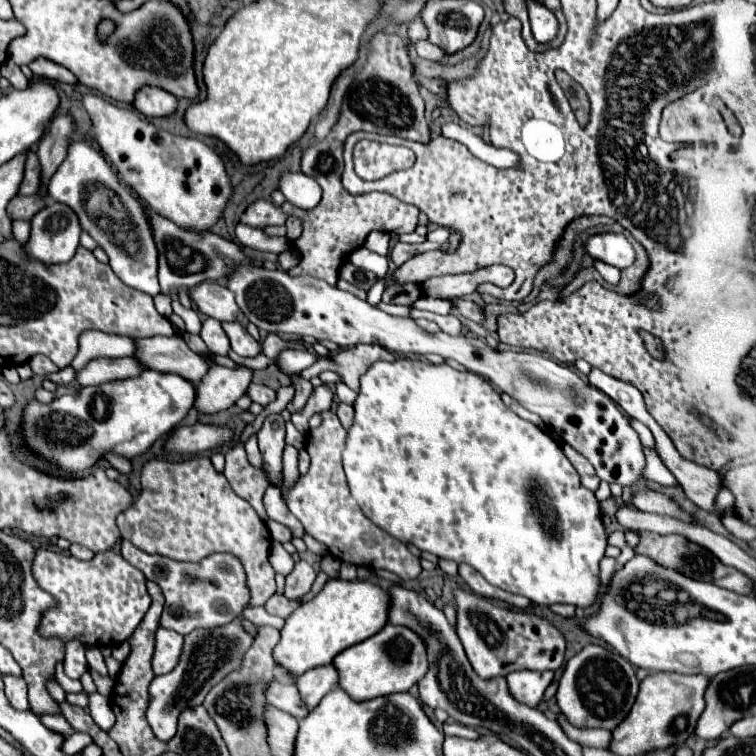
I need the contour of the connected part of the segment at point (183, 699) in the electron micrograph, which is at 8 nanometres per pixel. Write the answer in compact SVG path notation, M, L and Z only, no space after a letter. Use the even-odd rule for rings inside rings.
M233 620L233 624L225 624L221 628L211 628L211 630L197 628L197 632L189 632L185 636L179 664L171 672L157 676L149 686L151 702L147 708L147 720L157 740L165 742L175 736L177 716L181 714L181 710L201 704L207 692L215 684L219 684L229 672L241 668L241 660L251 644L253 644L253 636L243 628L241 620Z

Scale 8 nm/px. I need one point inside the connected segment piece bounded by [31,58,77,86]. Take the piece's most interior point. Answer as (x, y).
(42, 68)

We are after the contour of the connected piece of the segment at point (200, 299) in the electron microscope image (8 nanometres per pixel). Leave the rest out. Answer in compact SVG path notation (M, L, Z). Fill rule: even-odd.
M203 282L197 288L187 290L187 294L203 314L219 322L239 322L243 326L247 326L249 322L241 312L241 308L237 306L233 292L229 292L229 288L217 282Z

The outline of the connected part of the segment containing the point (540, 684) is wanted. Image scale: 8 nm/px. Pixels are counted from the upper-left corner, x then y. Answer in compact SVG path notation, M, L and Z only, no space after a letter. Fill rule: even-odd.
M511 672L507 676L507 684L509 684L509 692L513 694L513 698L517 698L519 702L527 704L527 706L539 706L547 686L553 680L553 672Z

